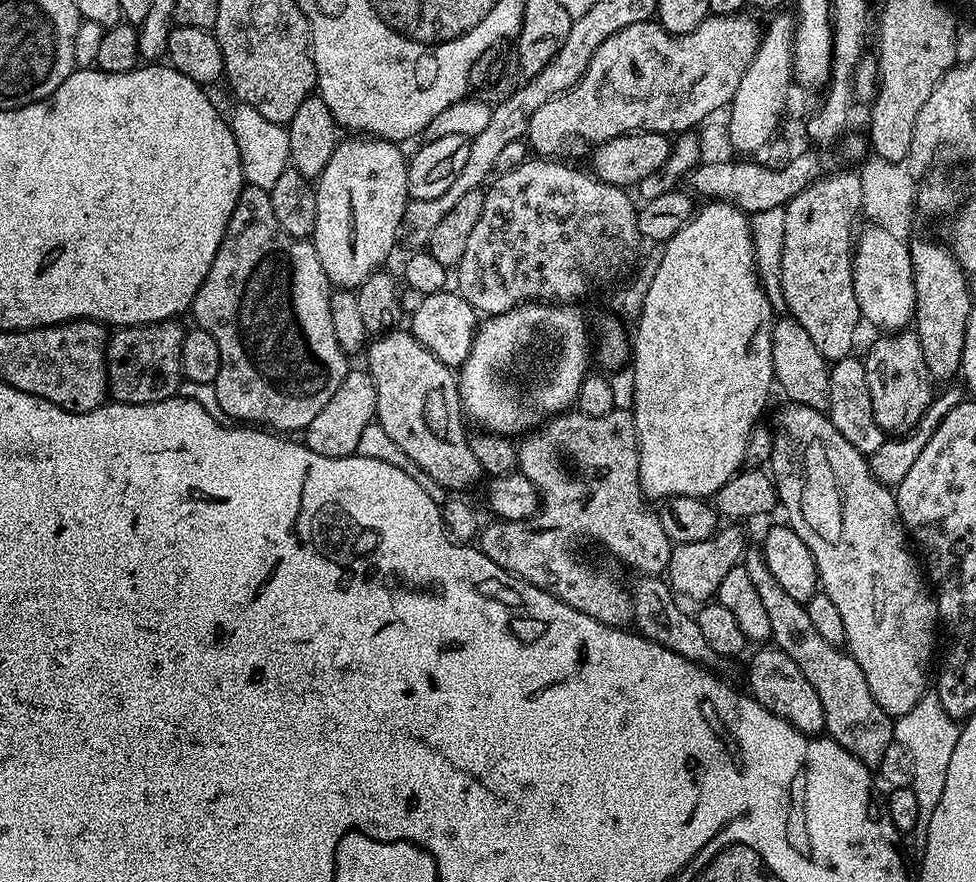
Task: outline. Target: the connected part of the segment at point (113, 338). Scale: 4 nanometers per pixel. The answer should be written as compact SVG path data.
M175 319L139 324L133 328L116 328L108 337L108 391L111 399L118 404L153 404L173 399L179 393L182 383L180 374L180 355L182 354L182 338L185 325L176 324Z

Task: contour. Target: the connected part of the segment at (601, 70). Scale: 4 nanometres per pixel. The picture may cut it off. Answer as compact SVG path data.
M710 14L697 28L681 36L670 35L655 19L634 22L622 30L618 30L618 34L610 34L610 38L606 38L602 42L602 46L598 46L598 50L594 50L594 54L590 58L590 66L586 66L586 70L582 74L580 81L578 81L574 87L568 89L567 92L563 92L561 96L550 98L550 102L546 102L546 106L538 106L538 110L534 110L534 114L528 123L528 130L526 133L527 147L531 149L537 157L560 158L563 157L563 152L580 152L583 150L584 144L588 144L587 146L604 144L608 140L626 135L627 132L679 134L695 129L697 127L695 124L702 123L707 116L714 115L719 108L727 109L729 105L731 105L734 94L738 90L738 82L742 82L742 74L746 74L750 62L754 62L754 54L760 45L762 24L759 24L754 17L744 15L745 14L717 16L715 14Z

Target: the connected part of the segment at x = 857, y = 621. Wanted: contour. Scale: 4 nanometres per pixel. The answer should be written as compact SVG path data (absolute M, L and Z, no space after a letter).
M788 402L785 405L785 408L776 416L776 424L771 425L774 446L772 447L772 459L770 461L770 475L776 486L779 507L781 509L784 507L784 512L788 515L786 517L788 527L796 531L798 538L802 538L802 542L806 542L806 546L810 546L810 554L814 554L814 562L820 575L819 587L834 601L834 606L838 606L838 610L842 614L842 622L846 626L847 651L852 653L853 658L858 662L858 666L862 666L862 674L866 674L866 686L870 686L870 694L874 694L874 700L878 702L878 706L882 706L882 710L886 710L888 716L893 718L901 716L910 710L914 710L914 706L930 688L928 671L931 668L933 671L934 668L932 651L936 648L936 632L938 636L936 597L921 565L918 563L917 557L914 555L913 549L910 547L909 537L906 535L904 524L900 520L900 511L896 505L893 489L885 488L882 482L878 482L878 478L874 478L874 474L868 465L868 456L854 446L850 446L850 442L846 442L846 438L842 438L842 434L838 434L838 430L832 425L832 419L824 412L814 410L805 404Z

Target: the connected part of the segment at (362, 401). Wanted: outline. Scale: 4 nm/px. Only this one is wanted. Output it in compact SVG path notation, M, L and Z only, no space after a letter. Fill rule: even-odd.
M349 369L342 380L342 385L334 392L334 397L322 408L314 421L304 429L304 443L322 457L348 457L355 455L359 435L368 424L373 423L376 414L377 391L374 389L373 378L367 369Z

